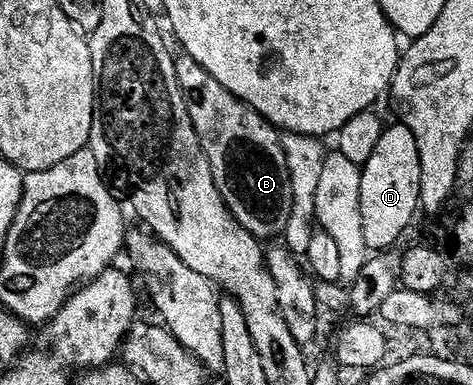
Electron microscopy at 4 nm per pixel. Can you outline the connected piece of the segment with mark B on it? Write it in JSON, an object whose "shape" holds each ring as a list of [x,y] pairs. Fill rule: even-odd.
{"shape":[[[181,54],[176,59],[176,76],[182,89],[182,97],[186,101],[186,109],[190,113],[190,121],[194,121],[194,129],[198,133],[198,141],[210,161],[210,169],[214,173],[214,185],[218,185],[218,193],[226,201],[232,216],[261,241],[276,241],[283,236],[290,225],[290,213],[294,209],[294,189],[290,181],[290,169],[286,161],[286,153],[282,135],[268,120],[261,117],[250,105],[243,103],[230,89],[218,85],[194,57]]]}

